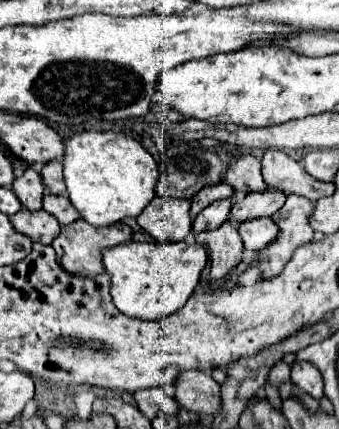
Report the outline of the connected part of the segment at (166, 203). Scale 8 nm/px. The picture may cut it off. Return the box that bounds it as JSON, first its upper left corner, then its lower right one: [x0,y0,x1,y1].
[137,196,191,242]

